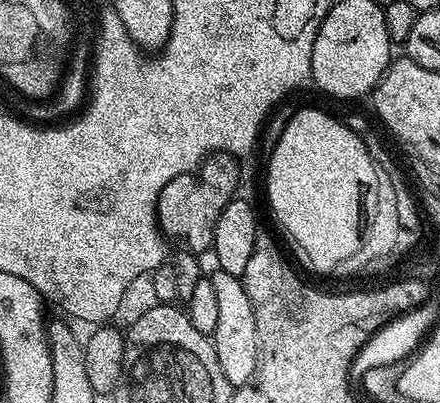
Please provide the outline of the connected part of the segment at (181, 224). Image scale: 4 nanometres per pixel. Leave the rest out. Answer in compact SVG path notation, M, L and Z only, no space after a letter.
M230 153L211 154L191 173L178 175L170 179L166 187L162 187L162 195L158 195L156 204L156 223L165 238L180 241L176 243L191 249L197 255L203 254L203 249L211 250L218 215L222 215L226 203L237 196L240 169L236 166L236 161L237 158Z

